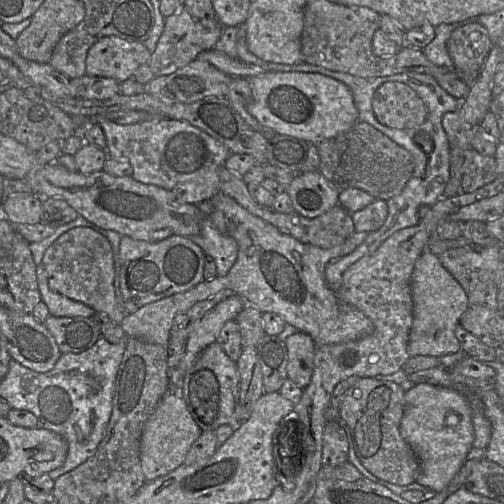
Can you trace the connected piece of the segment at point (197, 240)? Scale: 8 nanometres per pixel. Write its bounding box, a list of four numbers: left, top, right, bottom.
[188,199,238,276]

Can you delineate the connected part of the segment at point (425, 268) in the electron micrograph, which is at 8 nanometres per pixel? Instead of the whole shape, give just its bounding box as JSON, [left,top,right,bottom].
[407,250,468,357]

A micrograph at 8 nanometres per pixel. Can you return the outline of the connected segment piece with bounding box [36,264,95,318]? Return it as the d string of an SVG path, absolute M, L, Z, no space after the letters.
M42 264L37 266L36 274L41 300L48 307L51 316L86 318L94 316L95 310L90 306L52 291L48 286L46 272Z

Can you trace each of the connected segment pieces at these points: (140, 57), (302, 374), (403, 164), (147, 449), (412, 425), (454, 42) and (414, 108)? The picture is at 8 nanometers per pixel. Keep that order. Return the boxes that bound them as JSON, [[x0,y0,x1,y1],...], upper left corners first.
[[86,36,151,83],[285,331,317,389],[317,121,414,201],[140,391,201,482],[400,383,475,492],[447,22,490,86],[372,81,427,129]]

